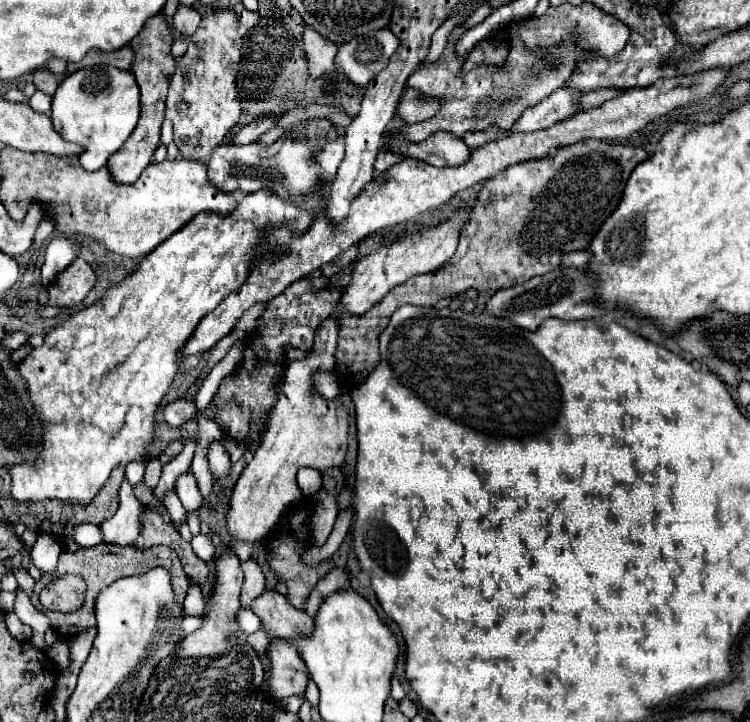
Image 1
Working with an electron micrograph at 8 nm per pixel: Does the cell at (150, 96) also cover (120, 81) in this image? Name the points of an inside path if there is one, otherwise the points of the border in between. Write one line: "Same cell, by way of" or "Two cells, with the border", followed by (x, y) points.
Two cells, with the border (107, 164), (111, 154), (114, 154), (129, 139), (133, 130), (137, 127), (140, 118), (140, 88), (132, 71)

